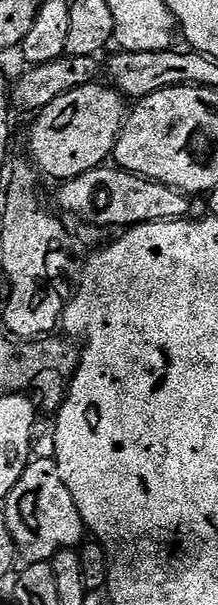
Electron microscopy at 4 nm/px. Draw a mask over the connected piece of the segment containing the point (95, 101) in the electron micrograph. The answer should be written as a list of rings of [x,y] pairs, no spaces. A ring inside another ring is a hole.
[[[106,84],[76,88],[52,100],[52,104],[35,117],[38,119],[30,130],[29,157],[35,167],[45,177],[47,174],[50,178],[65,180],[103,165],[113,155],[118,135],[128,117],[128,106],[125,104],[123,95]]]

